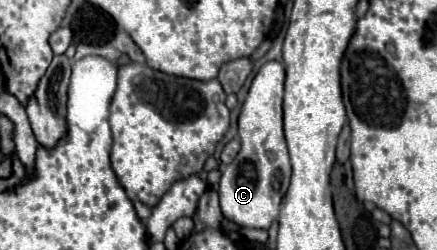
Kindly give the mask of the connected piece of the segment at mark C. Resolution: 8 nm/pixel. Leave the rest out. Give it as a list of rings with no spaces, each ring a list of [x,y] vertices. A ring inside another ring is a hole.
[[[268,61],[260,67],[238,117],[238,135],[242,149],[236,159],[224,167],[218,195],[222,215],[240,227],[268,229],[278,217],[280,201],[290,183],[290,157],[282,131],[282,93],[284,93],[284,65]]]

